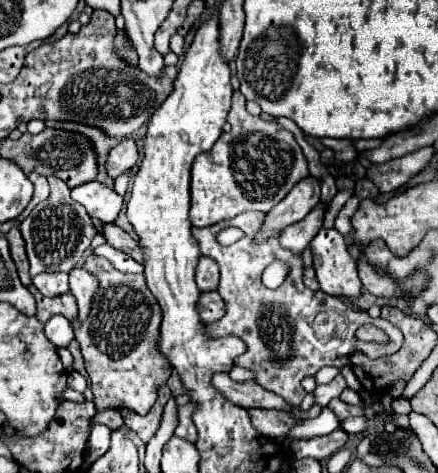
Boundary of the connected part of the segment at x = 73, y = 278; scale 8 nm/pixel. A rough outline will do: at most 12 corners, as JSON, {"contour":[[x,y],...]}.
{"contour":[[83,267],[69,273],[71,293],[79,305],[79,319],[87,319],[97,277]]}

